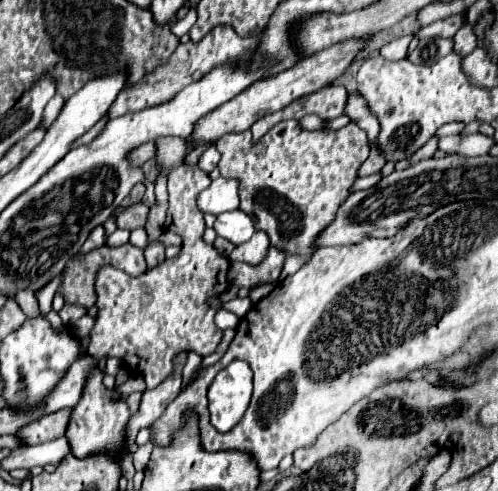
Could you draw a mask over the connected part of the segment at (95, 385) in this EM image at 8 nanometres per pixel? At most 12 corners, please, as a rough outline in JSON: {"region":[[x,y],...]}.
{"region":[[97,370],[73,408],[75,456],[115,452],[141,394],[117,396]]}

